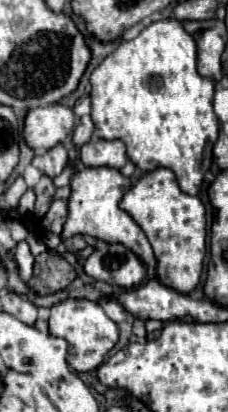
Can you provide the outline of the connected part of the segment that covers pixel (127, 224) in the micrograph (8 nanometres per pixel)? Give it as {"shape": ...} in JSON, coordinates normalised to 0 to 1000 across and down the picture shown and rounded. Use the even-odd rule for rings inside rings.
{"shape":[[[377,408],[325,422],[316,432],[316,471],[298,481],[298,534],[281,544],[272,573],[316,578],[325,568],[386,568],[404,578],[456,583],[474,592],[544,592],[588,617],[605,617],[658,655],[684,650],[684,631],[658,602],[658,587],[623,553],[526,505],[526,490],[553,471],[553,461],[579,451],[579,437],[535,427],[509,408]]]}

